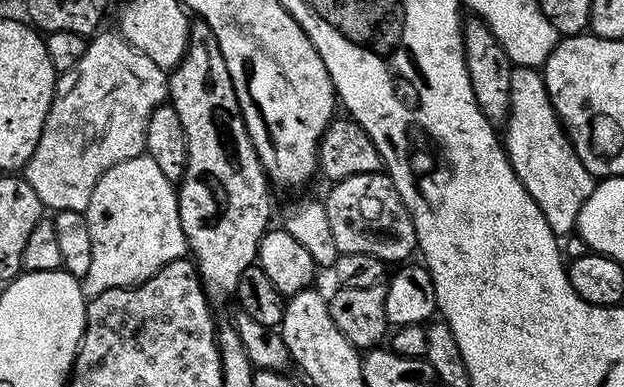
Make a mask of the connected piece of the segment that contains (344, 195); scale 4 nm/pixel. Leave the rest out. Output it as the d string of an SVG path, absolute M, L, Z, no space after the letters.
M386 172L349 176L345 180L334 183L330 189L327 198L325 197L325 205L329 216L329 228L333 232L333 240L340 254L369 252L369 256L377 256L388 264L403 264L410 259L407 257L411 253L416 253L415 225L411 214L407 211L407 205L401 200L393 180Z

